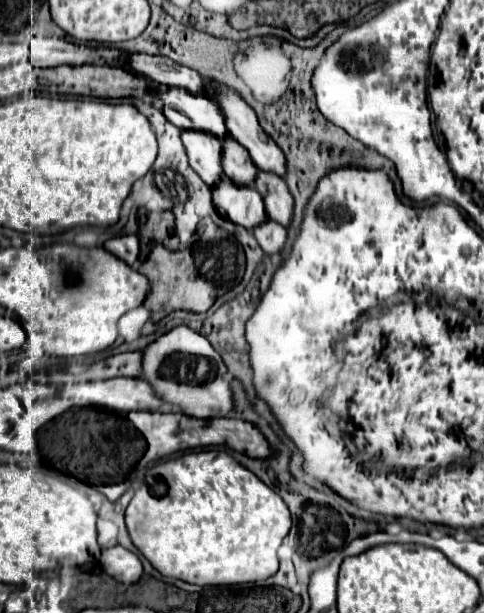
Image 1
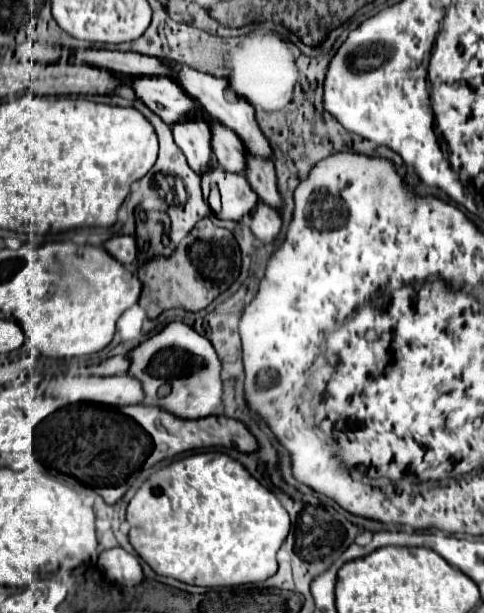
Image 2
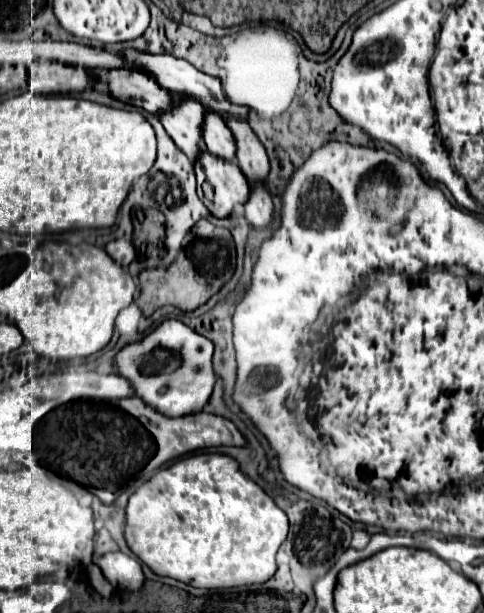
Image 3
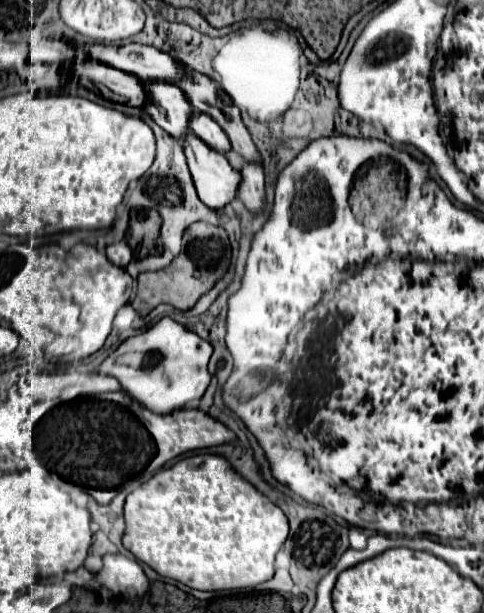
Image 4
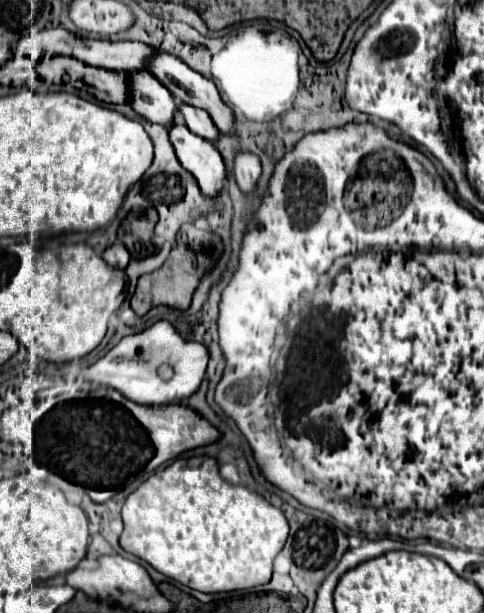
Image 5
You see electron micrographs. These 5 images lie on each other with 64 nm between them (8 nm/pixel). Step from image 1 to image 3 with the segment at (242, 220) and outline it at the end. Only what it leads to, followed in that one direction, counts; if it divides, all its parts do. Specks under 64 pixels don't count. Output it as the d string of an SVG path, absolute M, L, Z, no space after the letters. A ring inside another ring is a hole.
M204 148L204 154L200 154L200 158L194 162L194 172L198 196L214 216L226 218L236 204L244 204L248 200L248 180L244 178L238 164L224 162ZM204 184L210 184L214 190L212 202L208 202L204 196Z

